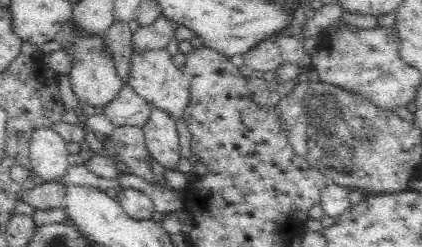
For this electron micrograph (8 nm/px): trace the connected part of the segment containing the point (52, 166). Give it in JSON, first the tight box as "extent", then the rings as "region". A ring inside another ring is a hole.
{"extent":[29,127,69,182],"region":[[[52,127],[35,128],[29,144],[33,175],[42,182],[56,182],[69,167],[66,147],[66,141]]]}

